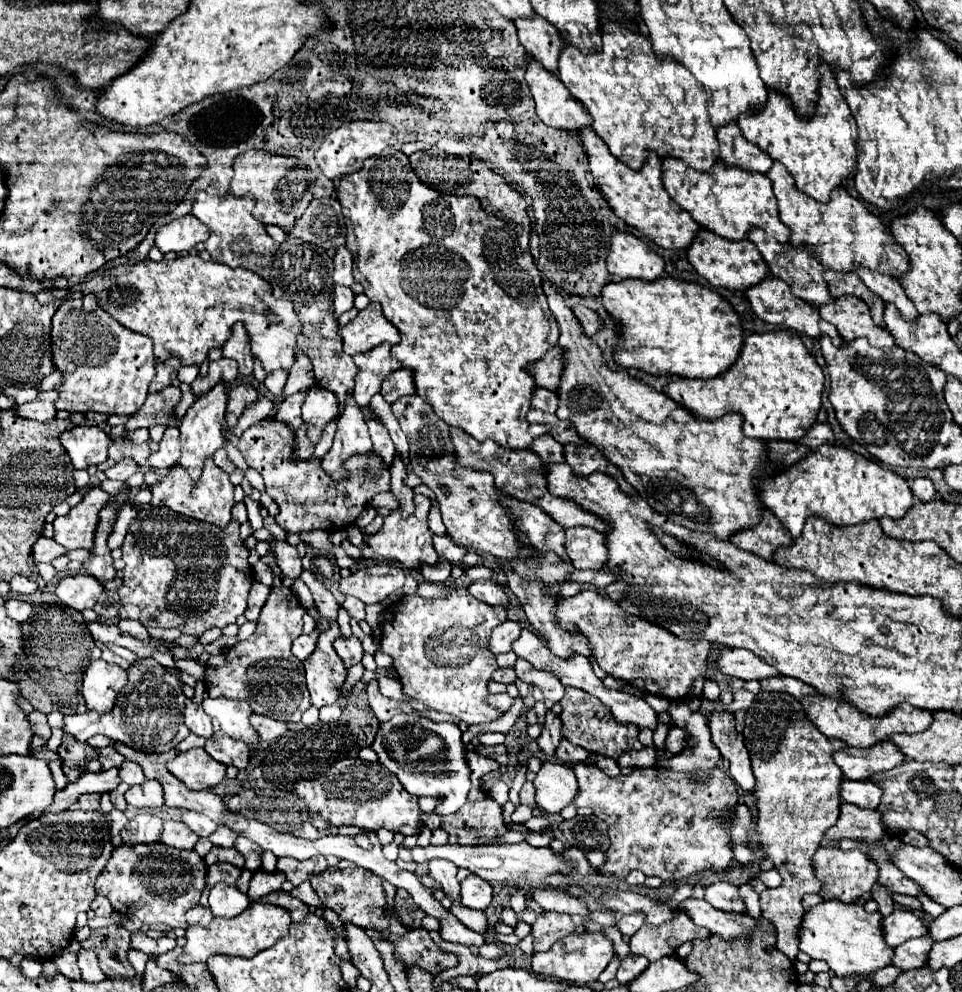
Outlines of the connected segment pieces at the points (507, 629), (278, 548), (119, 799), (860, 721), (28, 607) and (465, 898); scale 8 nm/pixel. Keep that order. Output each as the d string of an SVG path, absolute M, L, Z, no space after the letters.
M507 619L505 623L501 623L493 635L491 635L491 643L489 643L489 649L497 655L497 653L507 653L511 651L511 643L519 637L521 633L521 625L517 621L511 621Z
M275 541L275 557L277 557L277 565L285 577L289 577L291 581L297 581L301 577L303 563L301 563L297 549L293 545Z
M121 783L117 789L111 791L111 801L113 801L113 805L115 805L117 809L121 809L121 811L127 807L127 801L125 801L125 797L123 797L127 789L129 789L129 785L127 785L127 783Z
M825 695L803 697L801 703L805 707L807 717L819 727L819 731L823 731L823 735L841 739L851 747L873 747L875 743L889 739L893 733L923 733L927 731L933 719L931 711L919 711L919 707L911 707L909 703L901 703L899 707L895 707L895 711L889 711L887 715L877 715L877 717L861 713L857 707Z
M7 599L7 601L5 601L5 607L7 607L9 617L15 619L15 621L19 621L19 623L27 623L27 621L33 617L33 605L27 603L27 601Z
M467 875L461 881L461 903L469 909L481 909L485 911L493 901L493 887L477 877L477 875Z

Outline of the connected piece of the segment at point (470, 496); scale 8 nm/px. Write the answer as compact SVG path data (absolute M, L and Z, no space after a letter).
M417 393L397 399L393 403L393 415L409 439L409 463L413 473L435 493L443 523L451 539L459 545L485 551L493 557L515 559L517 529L509 513L497 501L495 483L487 471L471 471L471 467L455 463L455 449L451 447L449 435L451 427L443 423L443 419L439 419Z

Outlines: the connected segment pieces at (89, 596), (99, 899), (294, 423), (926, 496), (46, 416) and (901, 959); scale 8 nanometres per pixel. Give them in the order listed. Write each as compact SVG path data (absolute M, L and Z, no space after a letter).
M81 573L61 579L55 589L57 599L75 611L91 609L101 593L103 593L103 585L95 577Z
M97 895L97 897L93 899L91 909L93 909L93 911L95 911L95 915L99 915L99 917L109 915L109 913L113 911L113 907L111 907L111 905L109 905L109 901L107 901L107 897L103 897L103 895Z
M299 391L299 393L293 393L293 395L285 397L283 403L277 409L275 419L289 423L293 429L299 429L299 425L303 423L303 419L301 419L301 405L303 405L305 397L307 397L307 391Z
M913 479L911 491L919 501L933 501L937 497L937 491L929 479Z
M33 399L29 403L23 405L15 405L17 415L25 417L25 419L35 419L35 421L49 421L55 419L57 411L55 411L55 401L49 399Z
M929 935L919 937L919 939L909 939L907 943L903 943L903 945L899 945L895 949L893 965L901 967L903 971L925 967L927 965L927 955L931 951L931 945L933 945L933 939Z

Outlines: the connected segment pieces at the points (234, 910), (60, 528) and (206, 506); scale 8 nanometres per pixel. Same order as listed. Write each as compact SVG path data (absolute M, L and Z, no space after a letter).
M217 883L215 887L211 887L209 909L215 917L231 919L243 913L247 907L249 907L249 899L237 887L227 885L227 883Z
M89 487L83 495L83 501L65 517L57 517L53 521L55 541L65 549L91 549L95 541L95 527L99 525L99 511L109 503L111 495L101 487Z
M205 459L203 473L197 481L191 481L191 477L187 475L187 471L183 471L183 467L179 465L171 467L165 479L151 487L151 493L153 493L153 499L151 499L153 507L169 507L175 513L201 519L217 527L225 527L231 521L231 507L235 503L233 485L229 481L229 475L223 469L219 469L213 463L213 459Z

